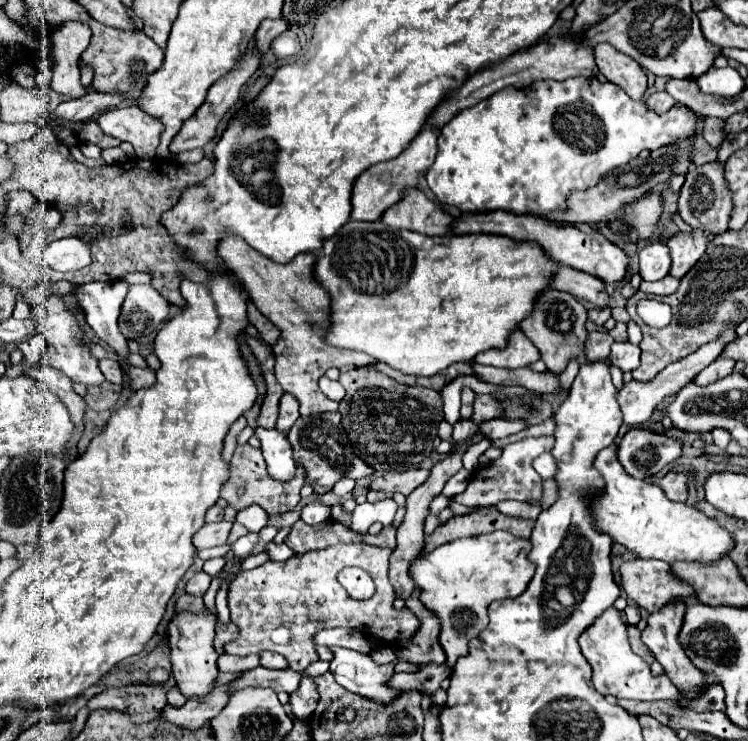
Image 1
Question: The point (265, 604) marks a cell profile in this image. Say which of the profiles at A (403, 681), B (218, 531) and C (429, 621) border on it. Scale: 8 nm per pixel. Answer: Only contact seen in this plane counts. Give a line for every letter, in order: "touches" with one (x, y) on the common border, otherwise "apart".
A: apart
B: apart
C: touches (416, 631)

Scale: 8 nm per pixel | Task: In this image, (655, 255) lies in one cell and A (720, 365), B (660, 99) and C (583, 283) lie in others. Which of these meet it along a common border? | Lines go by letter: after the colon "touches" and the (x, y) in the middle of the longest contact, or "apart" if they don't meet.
A: apart
B: apart
C: apart

